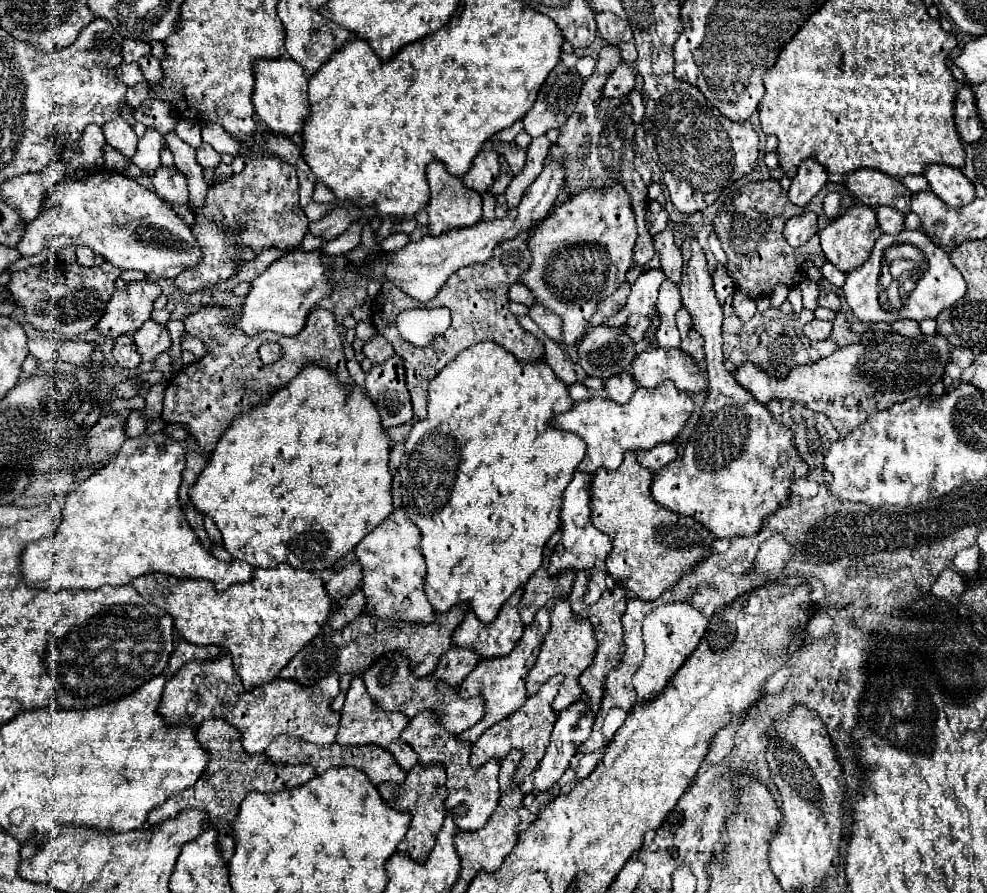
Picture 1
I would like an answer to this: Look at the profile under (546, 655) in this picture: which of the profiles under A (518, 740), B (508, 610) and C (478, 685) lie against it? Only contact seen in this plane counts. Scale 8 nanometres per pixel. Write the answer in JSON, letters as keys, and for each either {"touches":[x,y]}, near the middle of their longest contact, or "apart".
{"A":{"touches":[556,693]},"B":"apart","C":{"touches":[539,648]}}

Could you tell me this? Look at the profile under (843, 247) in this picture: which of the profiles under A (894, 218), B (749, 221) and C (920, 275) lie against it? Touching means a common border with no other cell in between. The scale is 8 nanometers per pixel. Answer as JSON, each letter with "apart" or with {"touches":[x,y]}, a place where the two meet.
{"A":{"touches":[877,219]},"B":{"touches":[822,251]},"C":{"touches":[867,256]}}

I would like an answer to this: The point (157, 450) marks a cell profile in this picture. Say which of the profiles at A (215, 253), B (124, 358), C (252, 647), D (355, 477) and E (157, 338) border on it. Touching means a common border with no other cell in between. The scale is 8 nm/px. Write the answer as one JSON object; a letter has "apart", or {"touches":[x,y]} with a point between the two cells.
{"A":"apart","B":"apart","C":{"touches":[193,579]},"D":{"touches":[245,561]},"E":"apart"}

